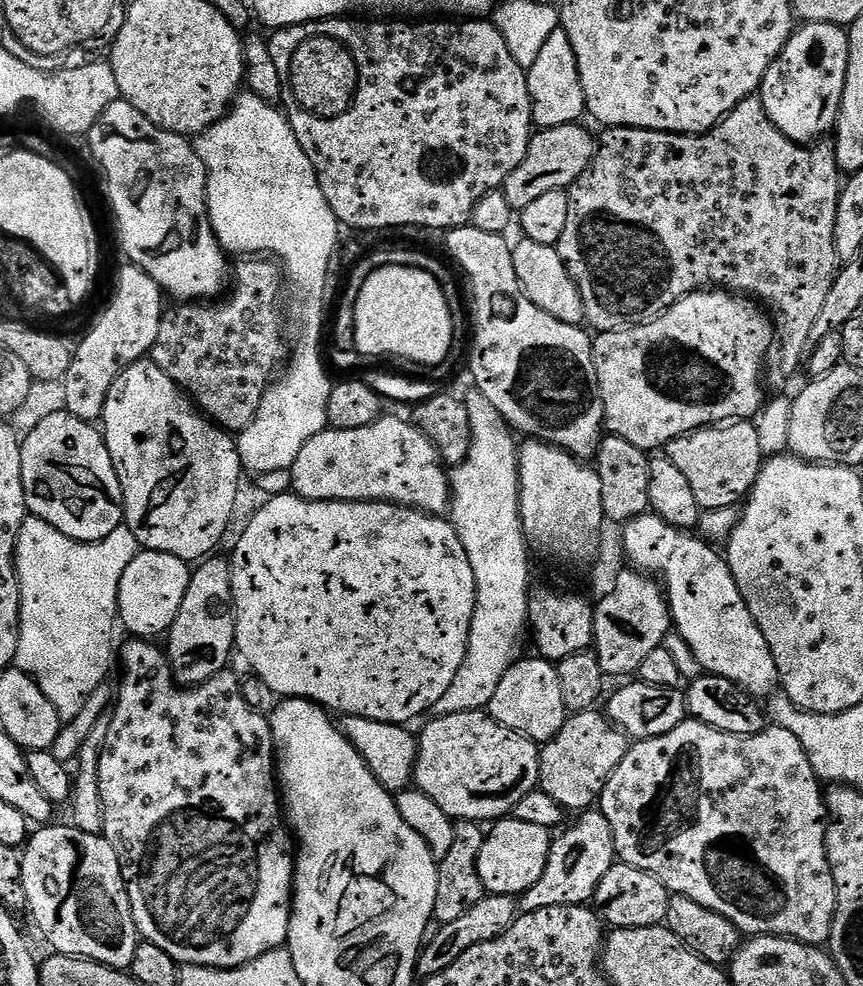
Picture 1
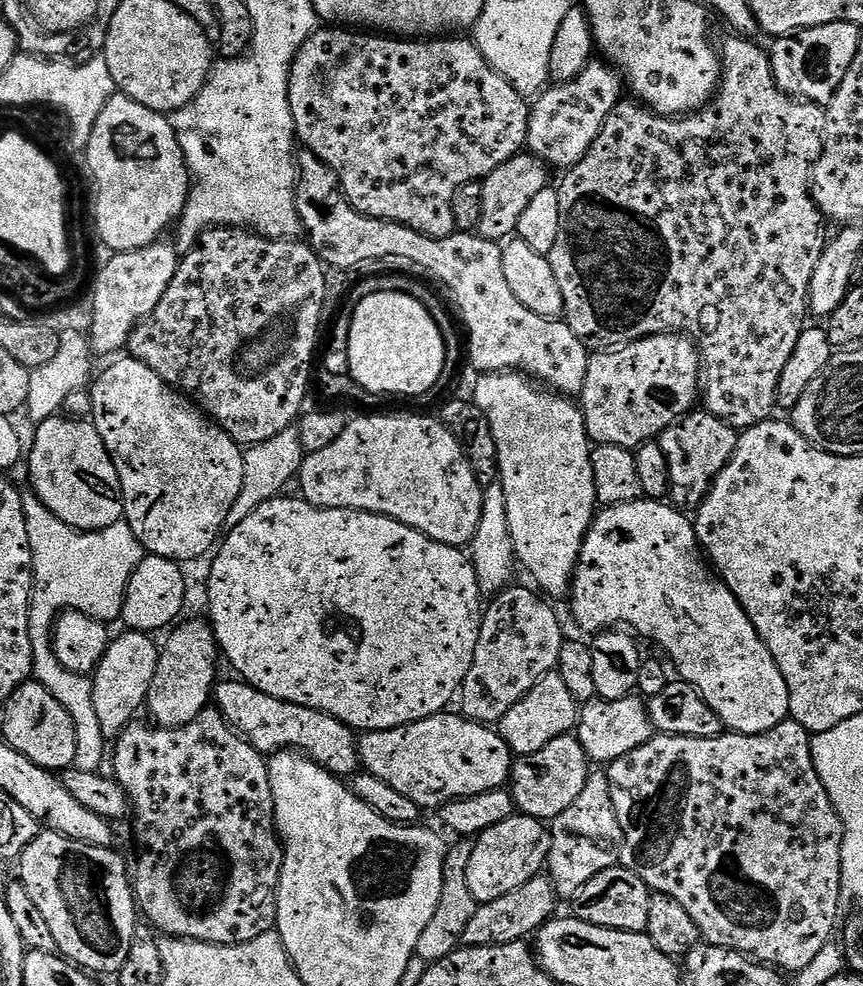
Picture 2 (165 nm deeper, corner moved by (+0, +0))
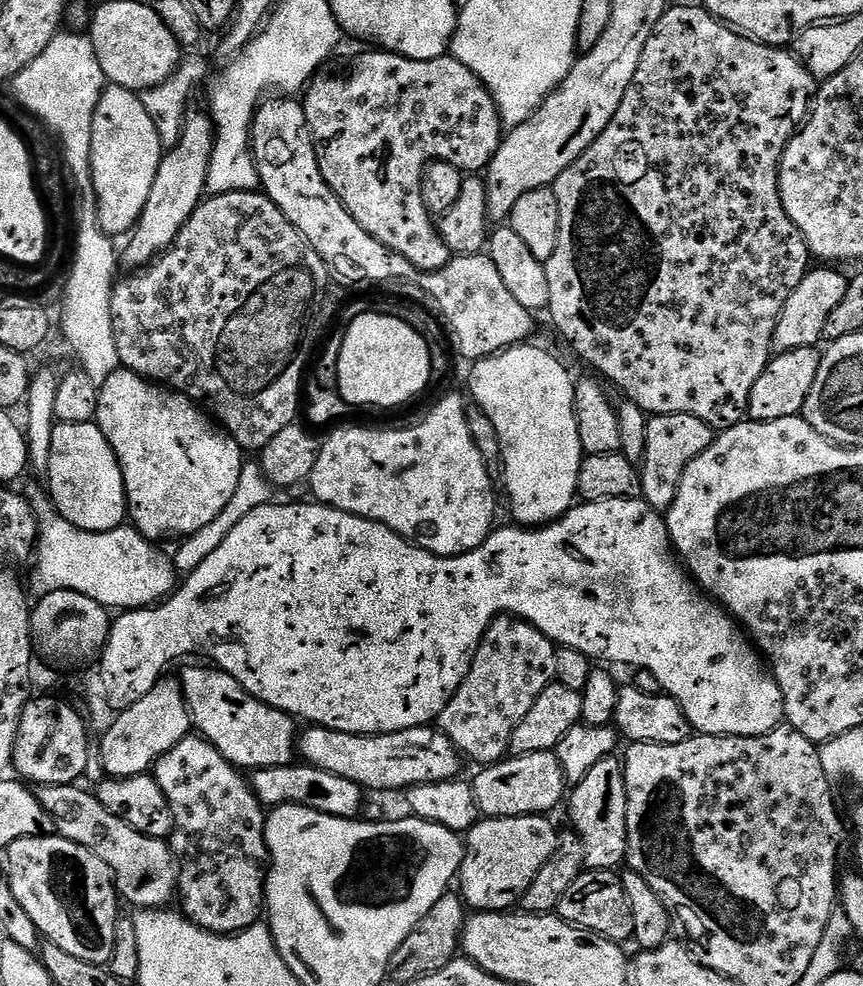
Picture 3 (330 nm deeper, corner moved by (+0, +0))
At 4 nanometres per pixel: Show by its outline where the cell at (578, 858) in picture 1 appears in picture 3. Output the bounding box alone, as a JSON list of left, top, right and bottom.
[566,755,628,870]

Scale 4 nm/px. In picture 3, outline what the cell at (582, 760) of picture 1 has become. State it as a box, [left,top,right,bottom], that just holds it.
[471,751,566,818]

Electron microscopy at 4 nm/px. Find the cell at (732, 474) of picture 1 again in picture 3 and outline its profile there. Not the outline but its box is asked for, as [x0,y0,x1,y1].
[638,414,714,513]

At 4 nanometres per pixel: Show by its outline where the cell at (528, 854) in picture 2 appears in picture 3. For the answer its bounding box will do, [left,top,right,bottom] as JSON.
[458,815,558,912]

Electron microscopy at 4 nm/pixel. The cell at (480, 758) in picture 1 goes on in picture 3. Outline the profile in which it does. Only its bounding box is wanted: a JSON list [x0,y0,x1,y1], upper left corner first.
[298,726,461,792]

